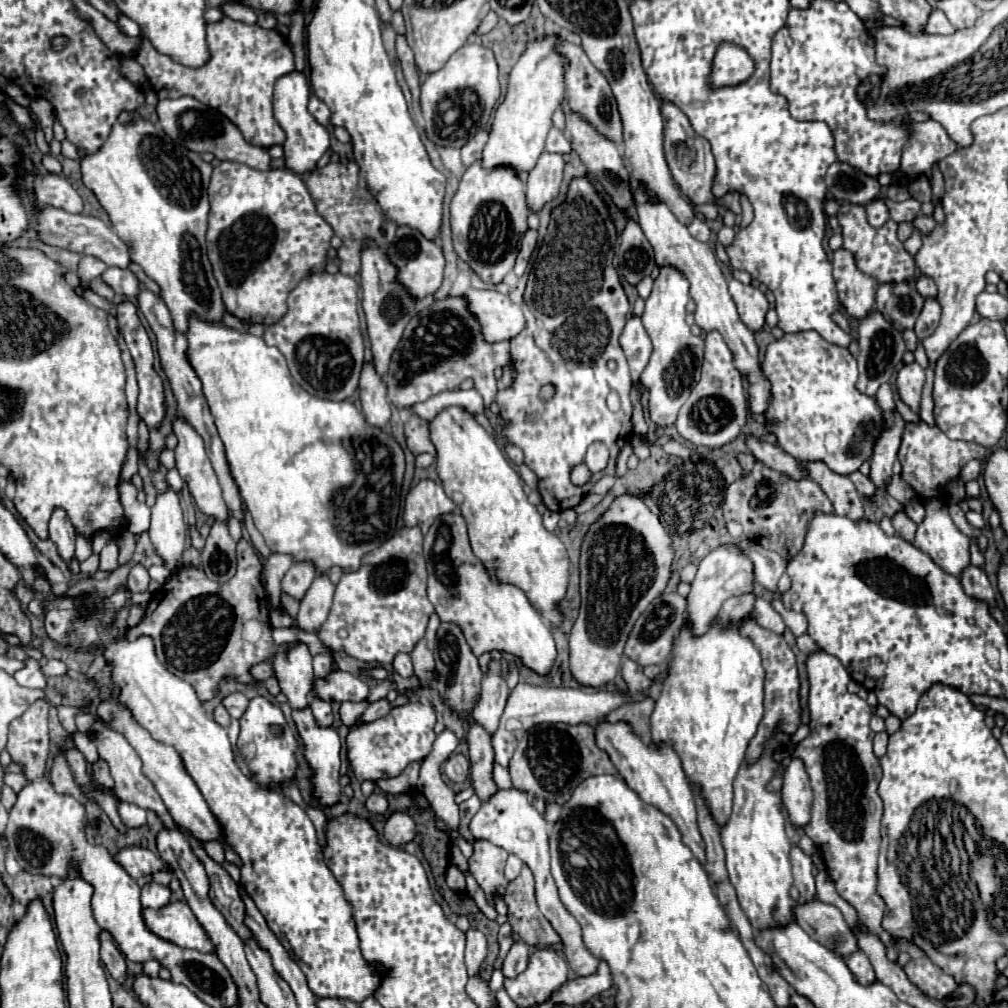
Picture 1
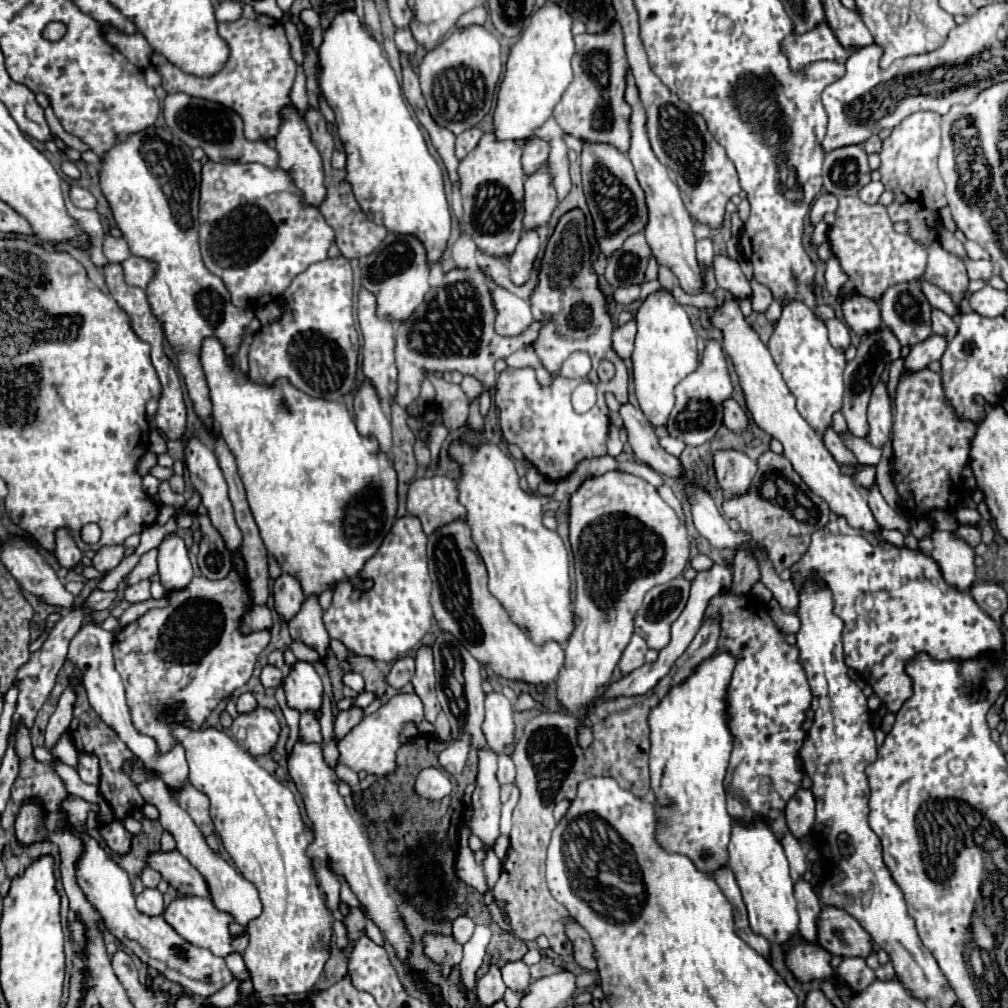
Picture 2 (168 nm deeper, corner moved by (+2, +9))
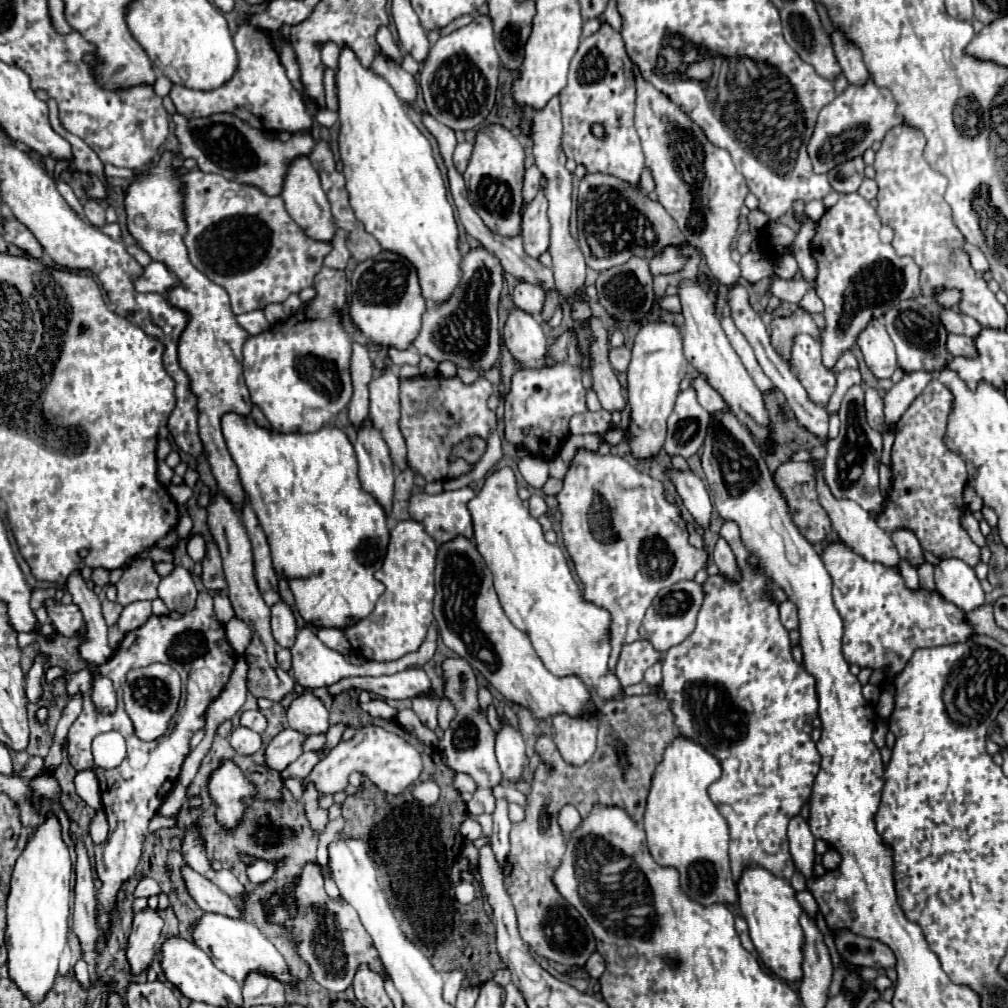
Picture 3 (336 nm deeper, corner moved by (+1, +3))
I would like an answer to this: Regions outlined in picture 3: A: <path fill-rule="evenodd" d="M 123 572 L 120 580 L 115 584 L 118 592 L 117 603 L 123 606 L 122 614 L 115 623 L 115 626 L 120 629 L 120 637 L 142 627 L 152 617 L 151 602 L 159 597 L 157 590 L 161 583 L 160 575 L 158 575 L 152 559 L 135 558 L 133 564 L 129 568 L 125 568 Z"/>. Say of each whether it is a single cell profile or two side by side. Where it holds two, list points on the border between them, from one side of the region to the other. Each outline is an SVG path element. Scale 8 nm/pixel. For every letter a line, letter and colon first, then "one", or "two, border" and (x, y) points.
A: two, border (151, 601), (136, 600), (123, 606)

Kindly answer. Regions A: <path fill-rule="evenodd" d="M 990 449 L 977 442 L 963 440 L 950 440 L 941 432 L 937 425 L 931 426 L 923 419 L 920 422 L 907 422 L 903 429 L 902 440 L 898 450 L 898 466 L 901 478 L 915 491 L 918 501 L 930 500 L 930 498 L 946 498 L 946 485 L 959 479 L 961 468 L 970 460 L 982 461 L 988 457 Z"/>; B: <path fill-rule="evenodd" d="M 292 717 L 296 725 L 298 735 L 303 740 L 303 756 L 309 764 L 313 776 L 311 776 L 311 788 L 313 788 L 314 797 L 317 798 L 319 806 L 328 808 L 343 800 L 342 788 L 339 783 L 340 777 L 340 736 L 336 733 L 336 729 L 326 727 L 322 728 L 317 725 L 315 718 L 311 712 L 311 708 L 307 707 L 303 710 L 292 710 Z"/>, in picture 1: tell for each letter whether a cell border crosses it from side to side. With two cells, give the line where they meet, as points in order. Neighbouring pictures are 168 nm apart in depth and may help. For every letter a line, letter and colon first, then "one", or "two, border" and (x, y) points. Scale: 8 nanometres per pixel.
A: one
B: one

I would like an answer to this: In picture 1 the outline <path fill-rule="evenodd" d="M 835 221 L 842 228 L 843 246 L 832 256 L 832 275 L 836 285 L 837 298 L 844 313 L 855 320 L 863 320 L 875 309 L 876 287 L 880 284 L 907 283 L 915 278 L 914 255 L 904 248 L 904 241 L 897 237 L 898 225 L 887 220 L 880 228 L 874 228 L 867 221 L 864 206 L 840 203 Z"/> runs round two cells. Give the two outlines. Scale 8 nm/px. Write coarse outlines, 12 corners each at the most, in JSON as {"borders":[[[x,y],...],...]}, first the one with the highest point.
{"borders":[[[840,203],[842,248],[875,285],[915,278],[898,225],[867,221],[864,206]],[[839,248],[832,275],[840,307],[863,320],[875,309],[875,281]]]}

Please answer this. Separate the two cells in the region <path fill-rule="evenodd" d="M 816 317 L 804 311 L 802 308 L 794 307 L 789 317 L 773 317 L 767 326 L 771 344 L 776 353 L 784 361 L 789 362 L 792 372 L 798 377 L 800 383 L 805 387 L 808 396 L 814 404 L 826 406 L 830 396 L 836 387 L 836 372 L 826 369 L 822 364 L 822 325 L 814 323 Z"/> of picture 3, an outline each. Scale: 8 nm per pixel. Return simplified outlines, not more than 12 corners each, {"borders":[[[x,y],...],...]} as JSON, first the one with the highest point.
{"borders":[[[794,307],[767,326],[771,344],[786,362],[794,337],[821,338],[816,317]],[[794,337],[789,365],[814,404],[826,406],[836,372],[821,338]]]}

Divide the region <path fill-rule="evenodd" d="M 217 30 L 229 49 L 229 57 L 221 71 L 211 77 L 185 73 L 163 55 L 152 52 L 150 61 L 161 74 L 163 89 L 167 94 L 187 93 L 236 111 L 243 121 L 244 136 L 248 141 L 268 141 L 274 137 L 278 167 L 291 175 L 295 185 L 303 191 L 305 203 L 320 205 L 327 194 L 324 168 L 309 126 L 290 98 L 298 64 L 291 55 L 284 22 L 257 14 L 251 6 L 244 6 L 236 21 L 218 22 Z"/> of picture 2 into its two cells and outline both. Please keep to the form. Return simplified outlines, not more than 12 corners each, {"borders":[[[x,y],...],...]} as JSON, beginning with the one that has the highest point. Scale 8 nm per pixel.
{"borders":[[[244,6],[218,22],[211,77],[150,61],[167,94],[236,111],[248,141],[275,138],[298,69],[284,22]],[[295,104],[281,108],[278,167],[308,205],[326,197],[322,158]]]}

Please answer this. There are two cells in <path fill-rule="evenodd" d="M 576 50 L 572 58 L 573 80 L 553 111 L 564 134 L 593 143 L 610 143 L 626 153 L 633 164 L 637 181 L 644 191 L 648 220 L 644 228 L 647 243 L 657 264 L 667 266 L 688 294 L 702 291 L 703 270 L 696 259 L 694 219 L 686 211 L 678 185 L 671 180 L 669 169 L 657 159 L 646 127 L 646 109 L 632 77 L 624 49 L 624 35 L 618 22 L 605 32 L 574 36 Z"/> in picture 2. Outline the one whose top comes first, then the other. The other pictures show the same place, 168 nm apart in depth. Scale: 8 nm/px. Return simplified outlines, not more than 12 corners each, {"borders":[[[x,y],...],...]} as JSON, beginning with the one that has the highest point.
{"borders":[[[618,22],[574,36],[564,134],[630,147],[630,70]],[[631,70],[626,155],[644,191],[647,243],[688,294],[702,291],[694,219],[657,159]]]}

